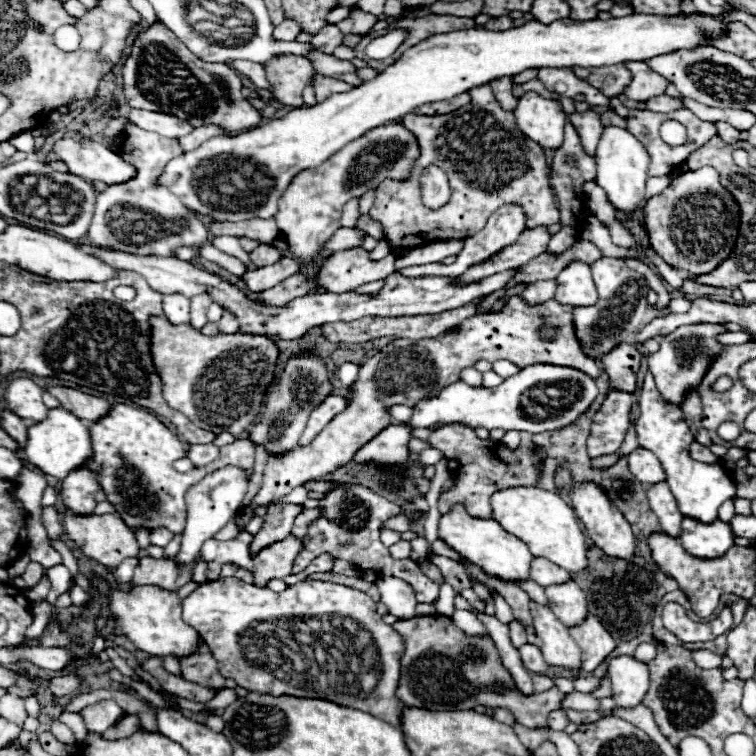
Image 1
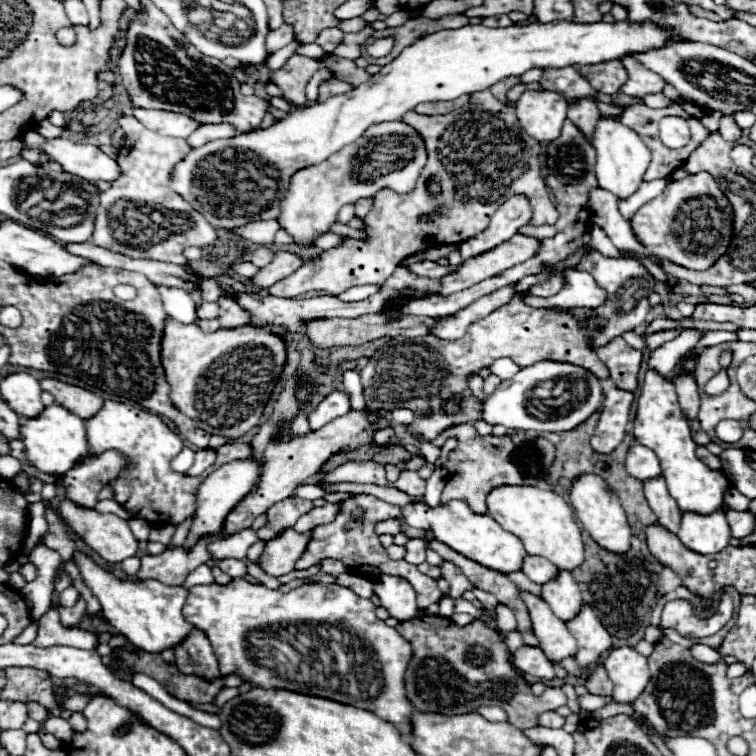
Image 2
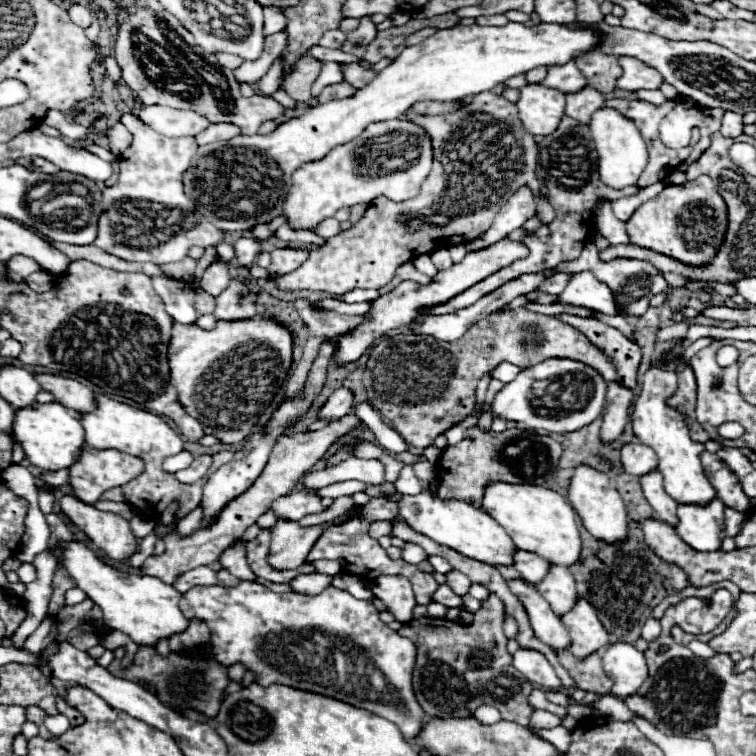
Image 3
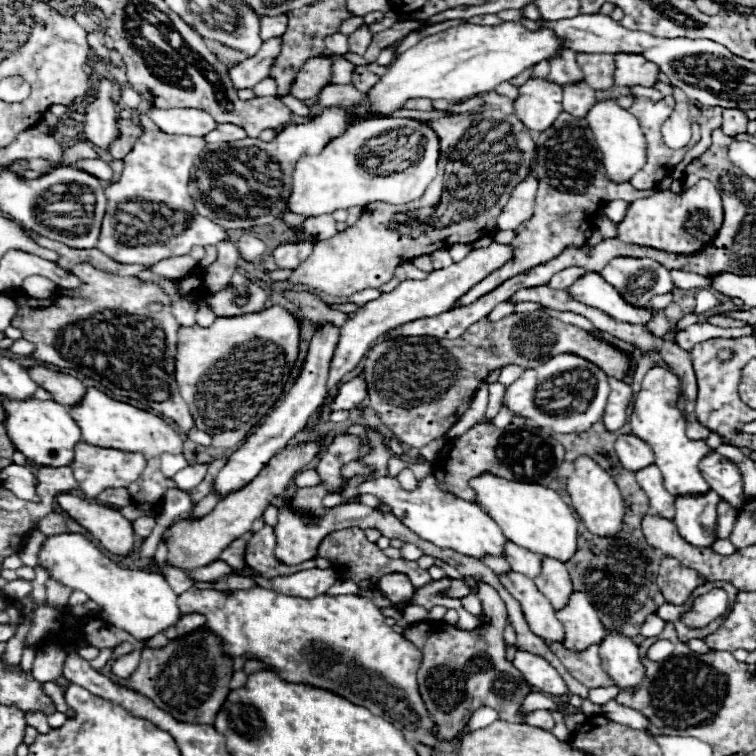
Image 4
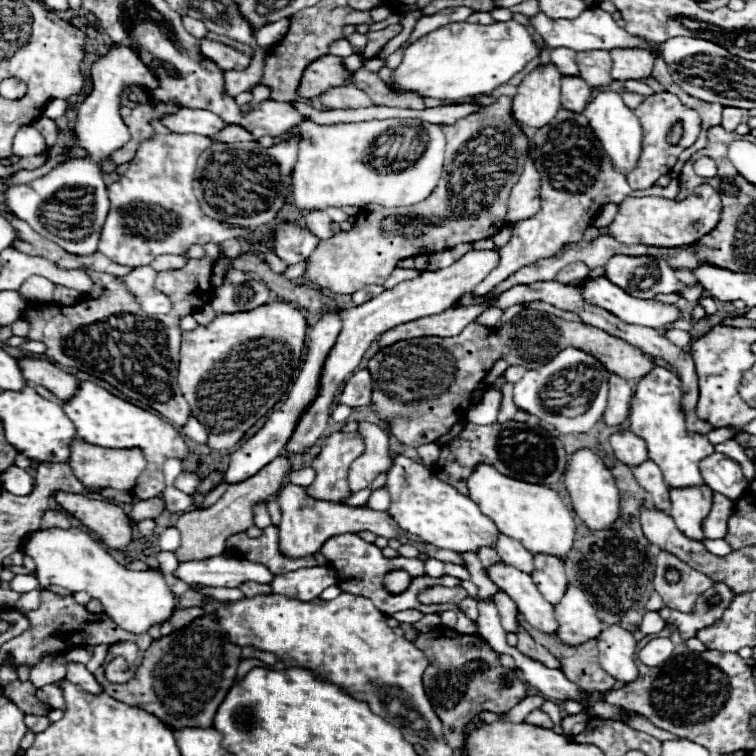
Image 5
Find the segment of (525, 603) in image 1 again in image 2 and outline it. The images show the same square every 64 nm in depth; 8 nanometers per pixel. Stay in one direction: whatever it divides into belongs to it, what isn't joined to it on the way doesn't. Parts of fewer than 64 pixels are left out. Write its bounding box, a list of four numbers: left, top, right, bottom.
[430,542,538,646]

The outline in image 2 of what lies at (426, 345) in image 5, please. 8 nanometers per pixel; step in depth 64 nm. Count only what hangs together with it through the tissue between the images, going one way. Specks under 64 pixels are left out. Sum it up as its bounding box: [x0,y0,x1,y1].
[360,294,608,440]

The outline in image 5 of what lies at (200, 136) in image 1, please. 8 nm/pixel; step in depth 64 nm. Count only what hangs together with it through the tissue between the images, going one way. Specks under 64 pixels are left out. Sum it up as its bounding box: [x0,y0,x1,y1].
[212,124,254,142]

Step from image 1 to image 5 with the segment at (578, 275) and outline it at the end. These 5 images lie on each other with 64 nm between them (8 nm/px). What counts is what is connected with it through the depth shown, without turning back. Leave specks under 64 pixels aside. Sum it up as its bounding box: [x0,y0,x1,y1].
[578,278,680,330]

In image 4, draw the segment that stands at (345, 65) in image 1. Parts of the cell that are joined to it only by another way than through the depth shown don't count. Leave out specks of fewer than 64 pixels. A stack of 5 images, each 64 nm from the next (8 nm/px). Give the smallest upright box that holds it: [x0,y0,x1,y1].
[352,66,378,92]

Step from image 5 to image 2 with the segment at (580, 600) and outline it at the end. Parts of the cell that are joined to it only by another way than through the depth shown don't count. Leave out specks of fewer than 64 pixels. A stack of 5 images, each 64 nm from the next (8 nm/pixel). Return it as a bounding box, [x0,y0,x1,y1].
[566,606,612,668]

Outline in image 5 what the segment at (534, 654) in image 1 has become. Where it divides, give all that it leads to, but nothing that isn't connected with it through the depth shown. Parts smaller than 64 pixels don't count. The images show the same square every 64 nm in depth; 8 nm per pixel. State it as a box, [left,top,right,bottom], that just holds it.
[514,652,580,700]

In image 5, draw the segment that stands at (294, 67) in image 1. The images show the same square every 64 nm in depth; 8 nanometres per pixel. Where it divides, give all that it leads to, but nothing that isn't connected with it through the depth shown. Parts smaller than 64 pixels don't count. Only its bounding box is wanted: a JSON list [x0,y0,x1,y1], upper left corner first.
[298,54,348,98]

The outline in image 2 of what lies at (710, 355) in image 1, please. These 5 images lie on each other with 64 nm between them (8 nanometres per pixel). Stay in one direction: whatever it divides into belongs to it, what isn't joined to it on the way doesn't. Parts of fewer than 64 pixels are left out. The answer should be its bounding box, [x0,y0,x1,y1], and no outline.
[648,328,706,376]

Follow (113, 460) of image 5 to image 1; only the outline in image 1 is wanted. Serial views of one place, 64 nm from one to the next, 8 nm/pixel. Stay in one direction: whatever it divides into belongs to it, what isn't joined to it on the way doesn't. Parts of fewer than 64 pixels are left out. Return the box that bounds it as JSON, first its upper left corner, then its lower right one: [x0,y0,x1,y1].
[62,468,98,516]

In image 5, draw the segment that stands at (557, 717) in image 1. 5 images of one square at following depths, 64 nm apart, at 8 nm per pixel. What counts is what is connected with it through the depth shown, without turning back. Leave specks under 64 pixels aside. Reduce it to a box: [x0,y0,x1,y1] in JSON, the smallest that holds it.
[524,710,554,728]

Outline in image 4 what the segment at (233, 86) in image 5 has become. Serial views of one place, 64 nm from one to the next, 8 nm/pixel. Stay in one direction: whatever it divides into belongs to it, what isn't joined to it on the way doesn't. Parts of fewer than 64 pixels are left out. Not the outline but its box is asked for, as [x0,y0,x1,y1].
[230,38,282,90]

